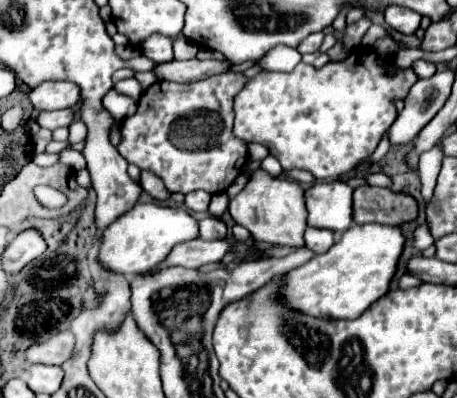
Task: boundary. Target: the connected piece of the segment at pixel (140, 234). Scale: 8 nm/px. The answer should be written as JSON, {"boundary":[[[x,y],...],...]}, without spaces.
{"boundary":[[[136,204],[128,214],[120,216],[104,230],[98,260],[120,274],[138,274],[154,270],[170,250],[180,242],[190,242],[198,238],[198,220],[190,216],[184,208],[168,208],[150,204]]]}

